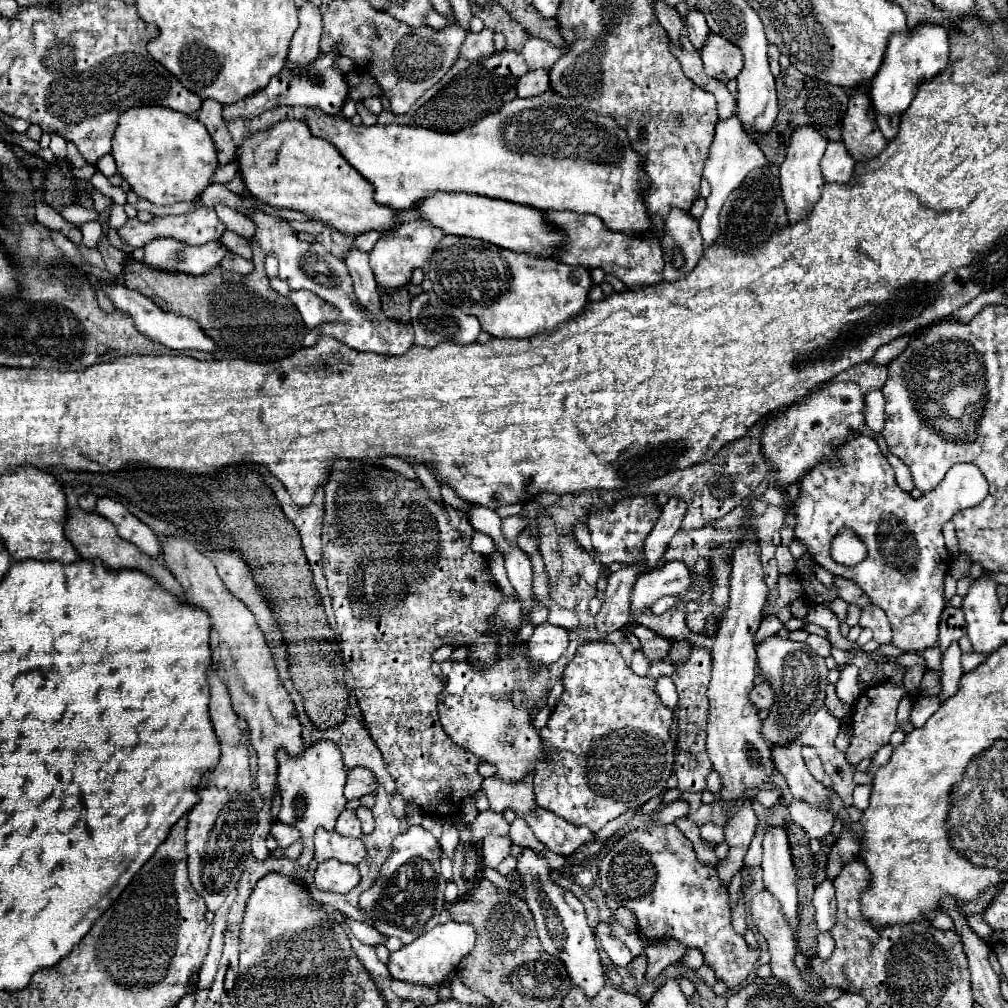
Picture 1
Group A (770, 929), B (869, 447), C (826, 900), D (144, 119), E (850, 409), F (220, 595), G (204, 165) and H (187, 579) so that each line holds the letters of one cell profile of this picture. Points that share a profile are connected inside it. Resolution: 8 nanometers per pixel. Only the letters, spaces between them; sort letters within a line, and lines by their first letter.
A
B
C
D G
E
F H

